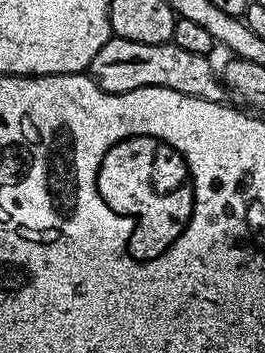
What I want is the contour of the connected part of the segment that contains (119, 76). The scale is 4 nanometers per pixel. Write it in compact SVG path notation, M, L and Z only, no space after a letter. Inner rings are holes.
M112 36L94 56L89 72L98 86L110 94L124 94L139 87L163 87L182 95L223 102L227 96L226 87L209 61L206 55L188 52L172 42L165 45L139 44Z

